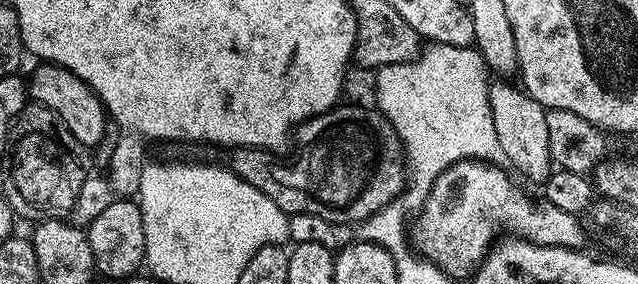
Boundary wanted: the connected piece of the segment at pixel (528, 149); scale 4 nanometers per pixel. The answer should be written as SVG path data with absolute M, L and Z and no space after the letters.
M497 78L489 86L491 114L495 122L495 134L499 138L499 146L503 146L505 160L513 163L527 179L543 182L554 167L547 130L549 112L545 105L540 104L534 96L530 96L524 87L516 83L508 84L509 82L508 79Z

